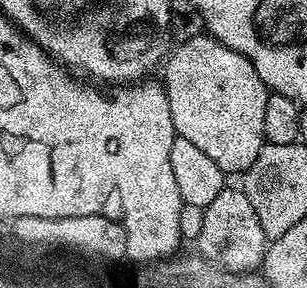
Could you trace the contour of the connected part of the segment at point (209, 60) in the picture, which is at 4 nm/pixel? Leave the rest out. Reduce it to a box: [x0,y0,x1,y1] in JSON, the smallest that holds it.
[161,34,269,174]

